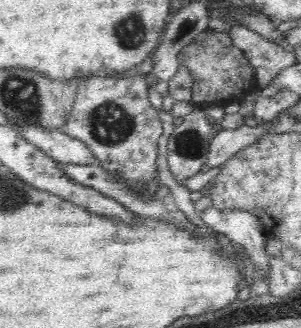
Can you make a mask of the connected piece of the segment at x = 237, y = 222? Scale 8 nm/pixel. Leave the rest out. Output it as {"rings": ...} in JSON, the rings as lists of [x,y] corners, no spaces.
{"rings":[[[214,205],[199,213],[213,231],[223,234],[228,239],[243,245],[251,256],[254,266],[260,266],[266,272],[269,255],[264,250],[268,238],[261,218],[245,209],[218,209]]]}

